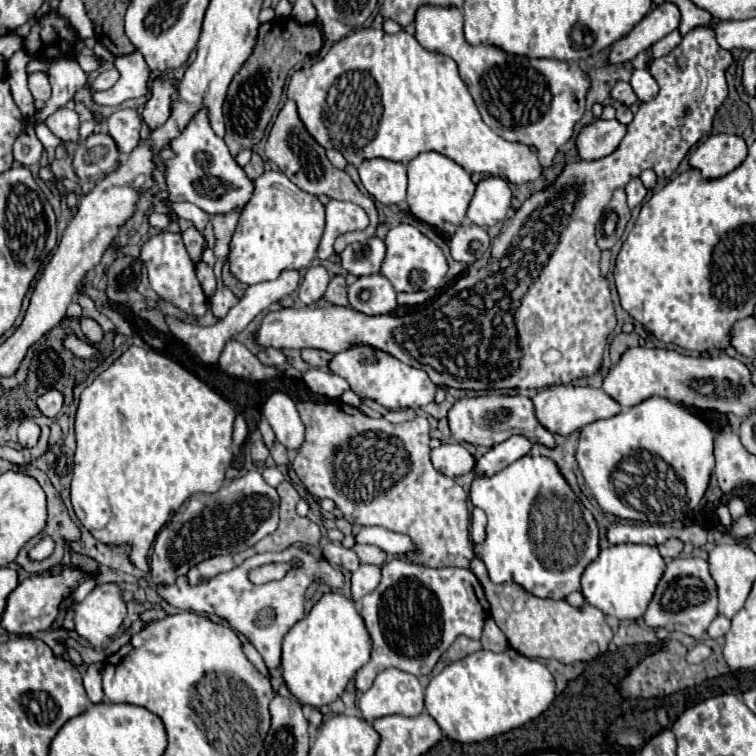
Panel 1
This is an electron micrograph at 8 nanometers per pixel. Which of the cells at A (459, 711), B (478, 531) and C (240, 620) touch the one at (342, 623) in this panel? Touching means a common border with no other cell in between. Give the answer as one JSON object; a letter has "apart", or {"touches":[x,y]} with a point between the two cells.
{"A":"apart","B":"apart","C":{"touches":[283,638]}}

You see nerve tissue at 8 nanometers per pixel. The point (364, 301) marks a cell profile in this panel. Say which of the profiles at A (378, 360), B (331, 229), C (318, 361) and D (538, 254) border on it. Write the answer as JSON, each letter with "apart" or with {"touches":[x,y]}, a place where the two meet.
{"A":"apart","B":"apart","C":"apart","D":{"touches":[369,314]}}

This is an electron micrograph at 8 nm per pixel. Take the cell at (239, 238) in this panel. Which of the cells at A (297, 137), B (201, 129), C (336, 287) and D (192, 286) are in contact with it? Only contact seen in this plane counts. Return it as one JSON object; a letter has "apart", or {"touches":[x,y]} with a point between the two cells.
{"A":{"touches":[295,183]},"B":{"touches":[249,198]},"C":"apart","D":"apart"}

